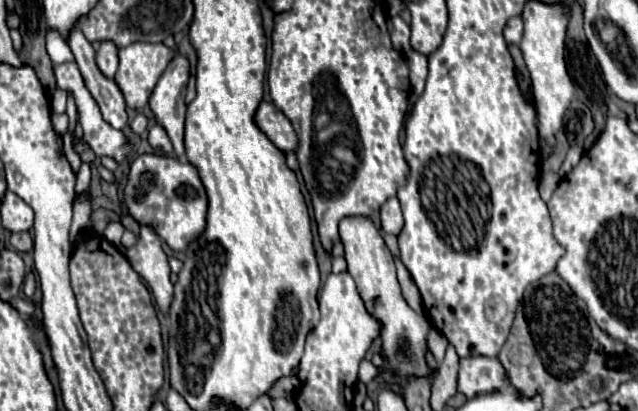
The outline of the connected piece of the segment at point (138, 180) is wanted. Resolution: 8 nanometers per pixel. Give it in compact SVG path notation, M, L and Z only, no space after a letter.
M139 155L127 173L127 183L123 187L123 195L121 195L123 205L127 207L129 215L139 223L139 225L147 225L151 227L171 249L175 251L185 251L185 247L189 245L191 239L195 239L205 225L205 213L207 213L207 195L203 189L203 183L199 179L197 169L187 163L187 161L179 161L173 157L163 157L163 155Z

